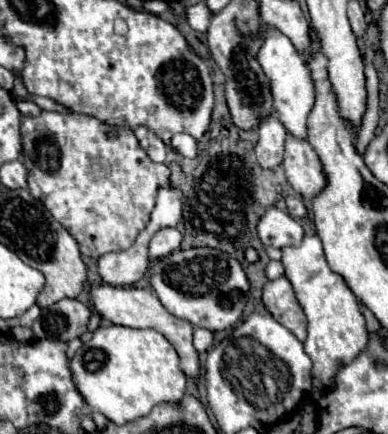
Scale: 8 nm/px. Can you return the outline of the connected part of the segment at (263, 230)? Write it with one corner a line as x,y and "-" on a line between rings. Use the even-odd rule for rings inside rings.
271,206
267,214
257,224
259,238
265,246
283,248
283,246
299,246
299,242
305,236
303,226
291,218
287,212
281,212
279,208

